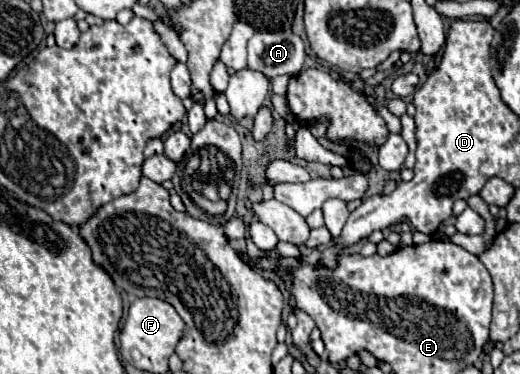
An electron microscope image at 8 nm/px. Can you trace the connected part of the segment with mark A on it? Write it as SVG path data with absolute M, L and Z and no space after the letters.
M256 32L248 42L248 68L274 80L282 74L296 76L304 66L304 42L294 32Z

